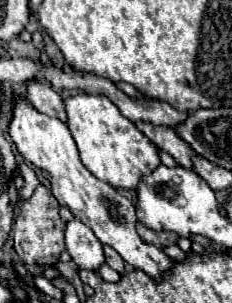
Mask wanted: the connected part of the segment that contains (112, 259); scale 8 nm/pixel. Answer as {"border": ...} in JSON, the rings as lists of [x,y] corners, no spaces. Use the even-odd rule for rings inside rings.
{"border":[[[105,246],[105,260],[107,260],[107,264],[109,264],[113,270],[117,270],[119,274],[125,272],[125,262],[123,262],[123,258],[121,258],[111,246]]]}

